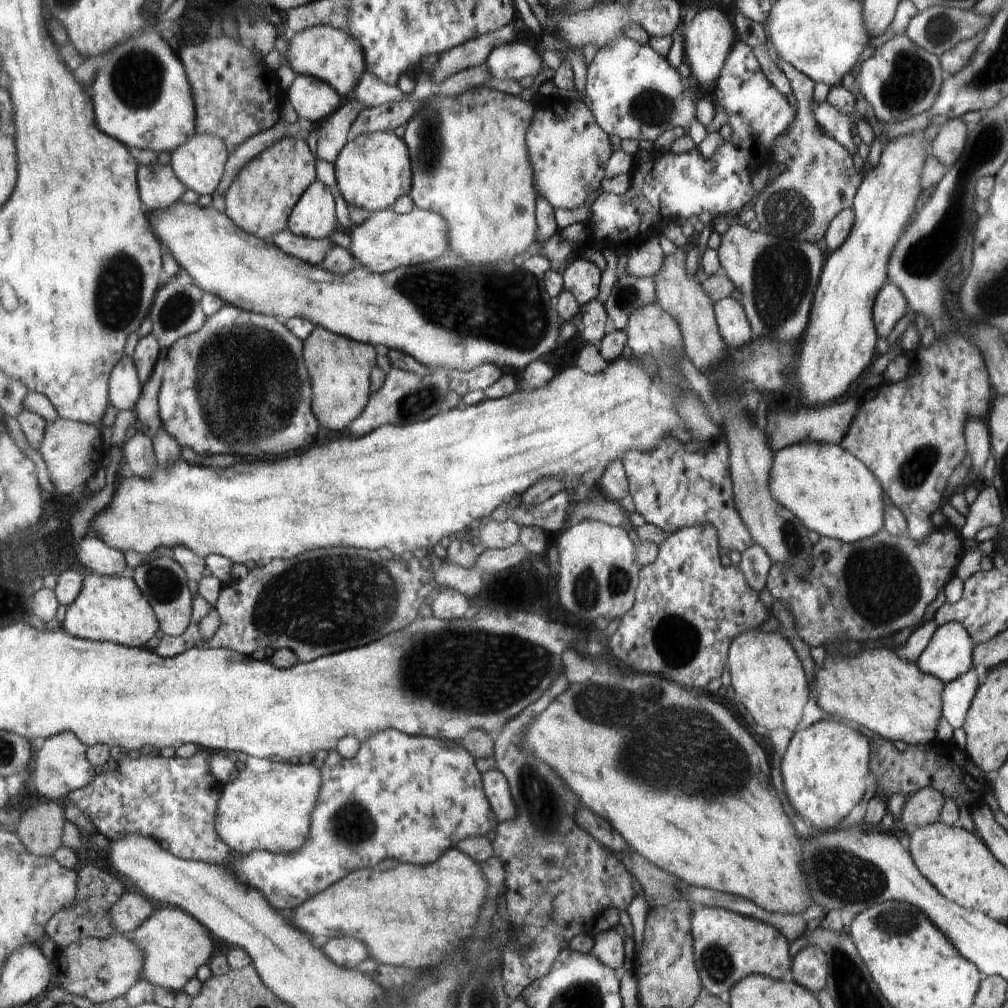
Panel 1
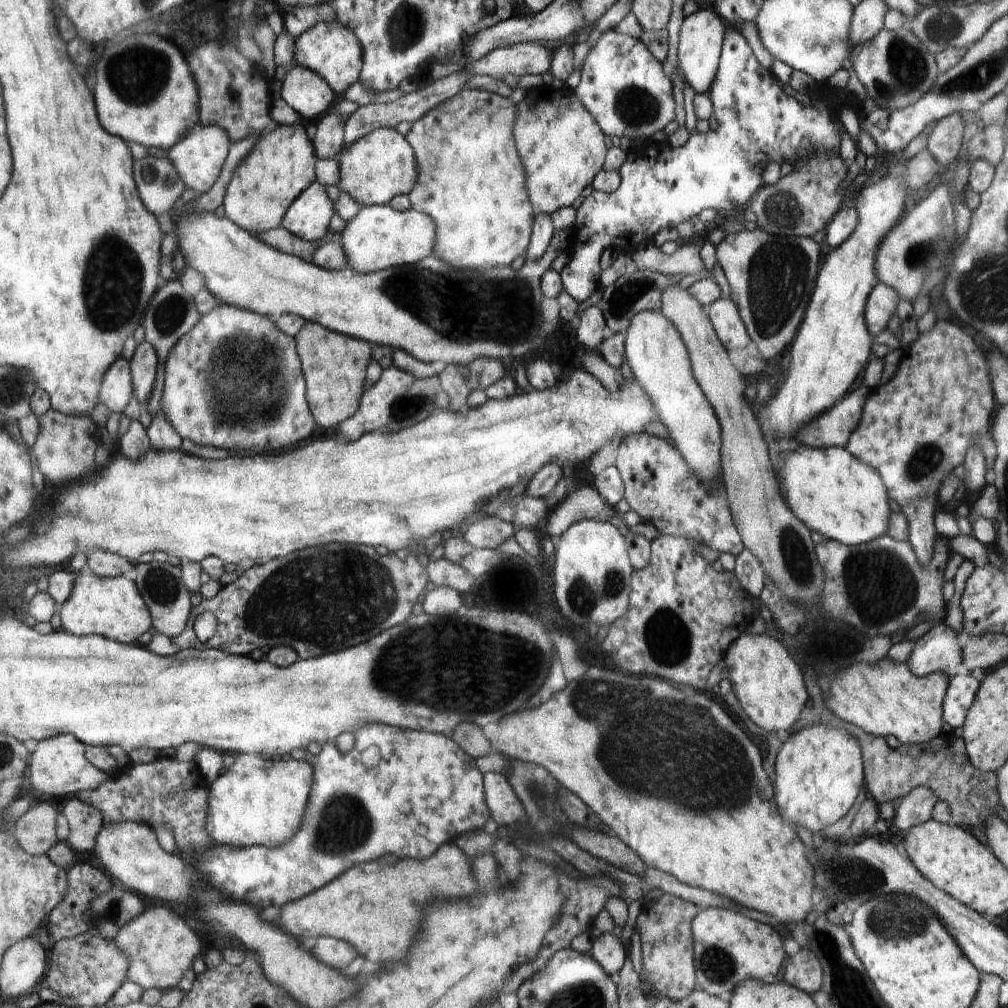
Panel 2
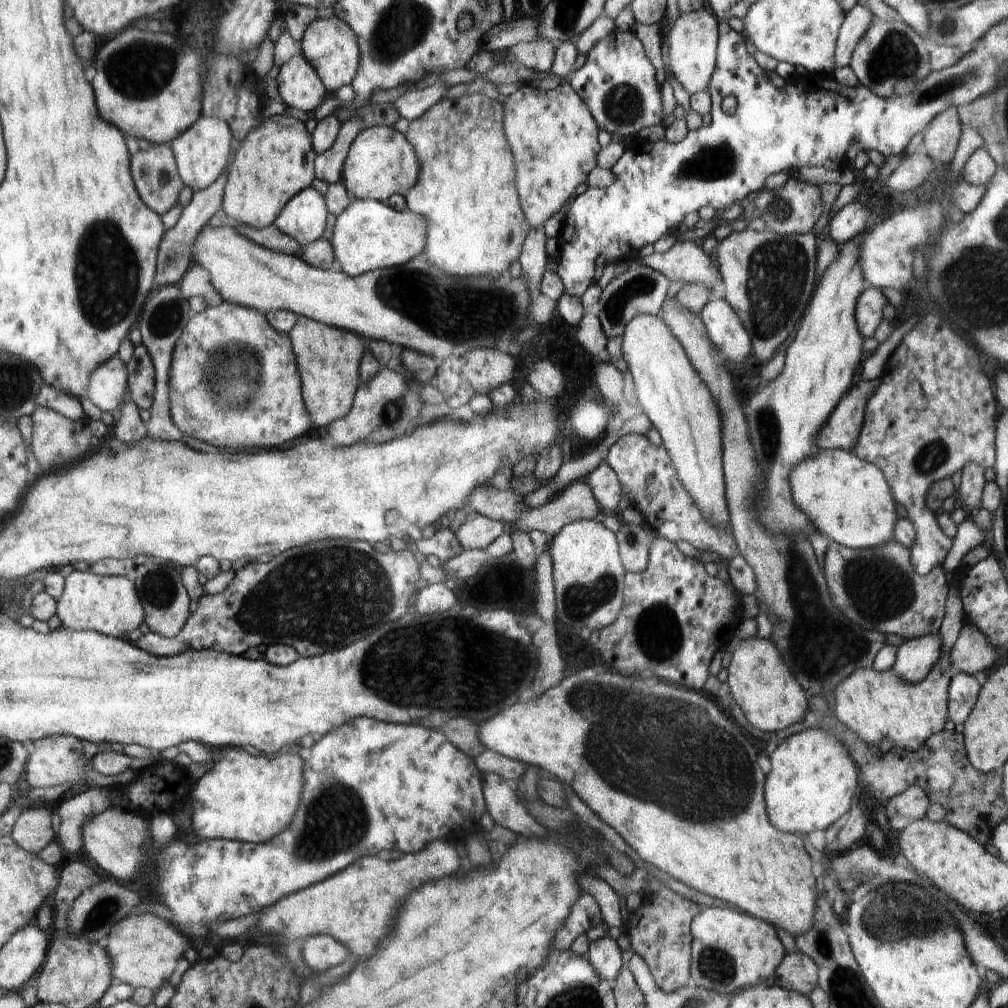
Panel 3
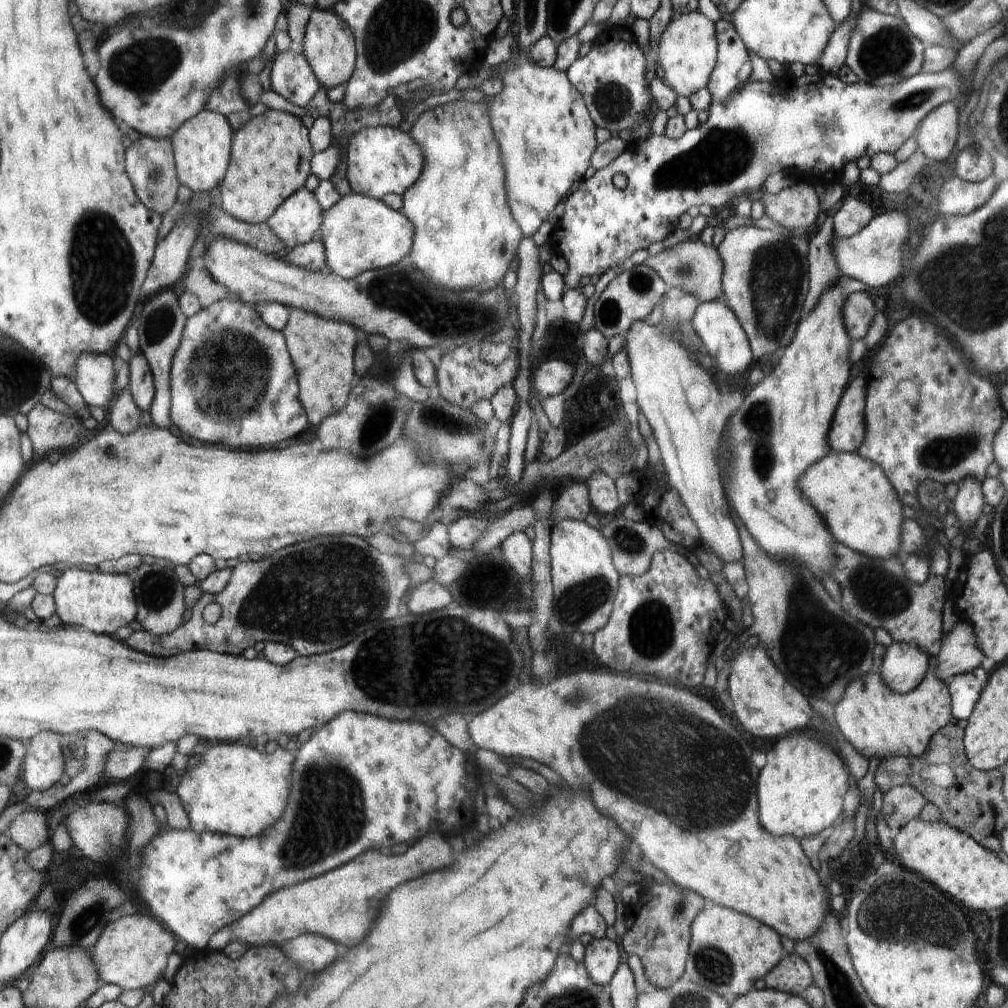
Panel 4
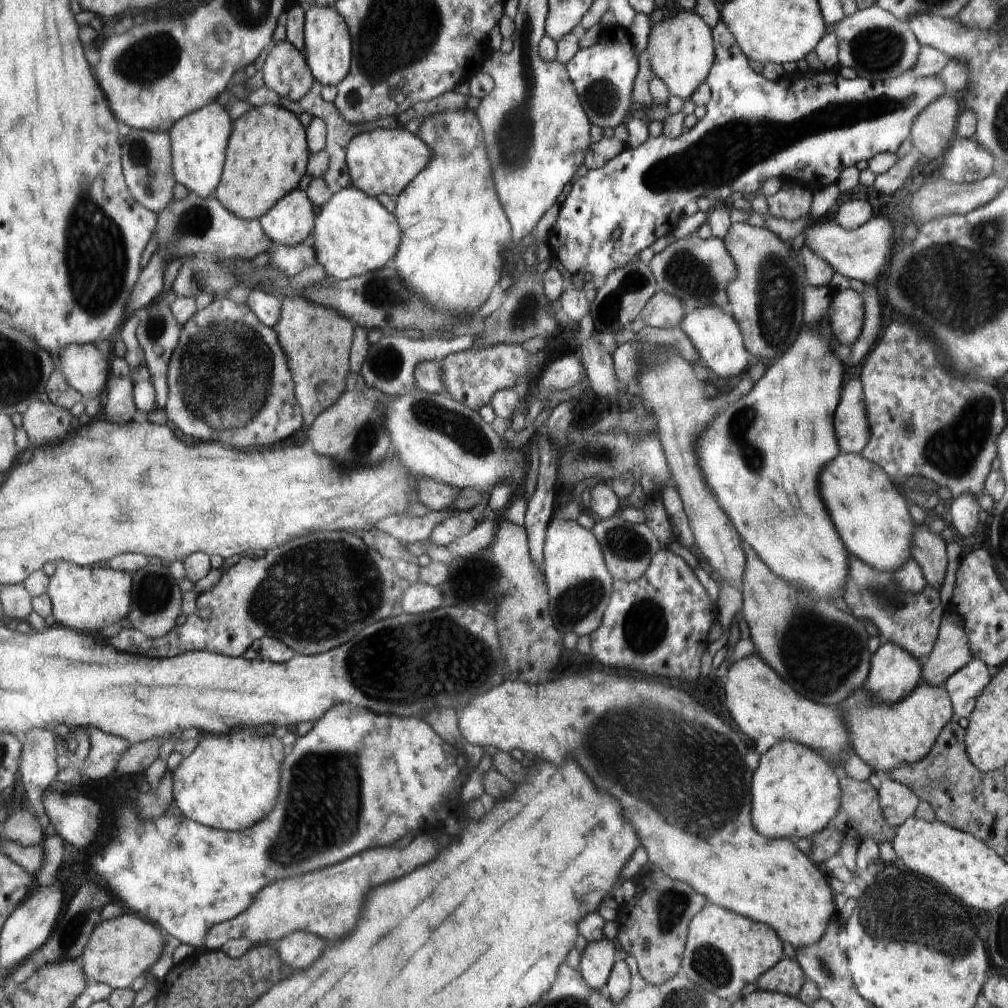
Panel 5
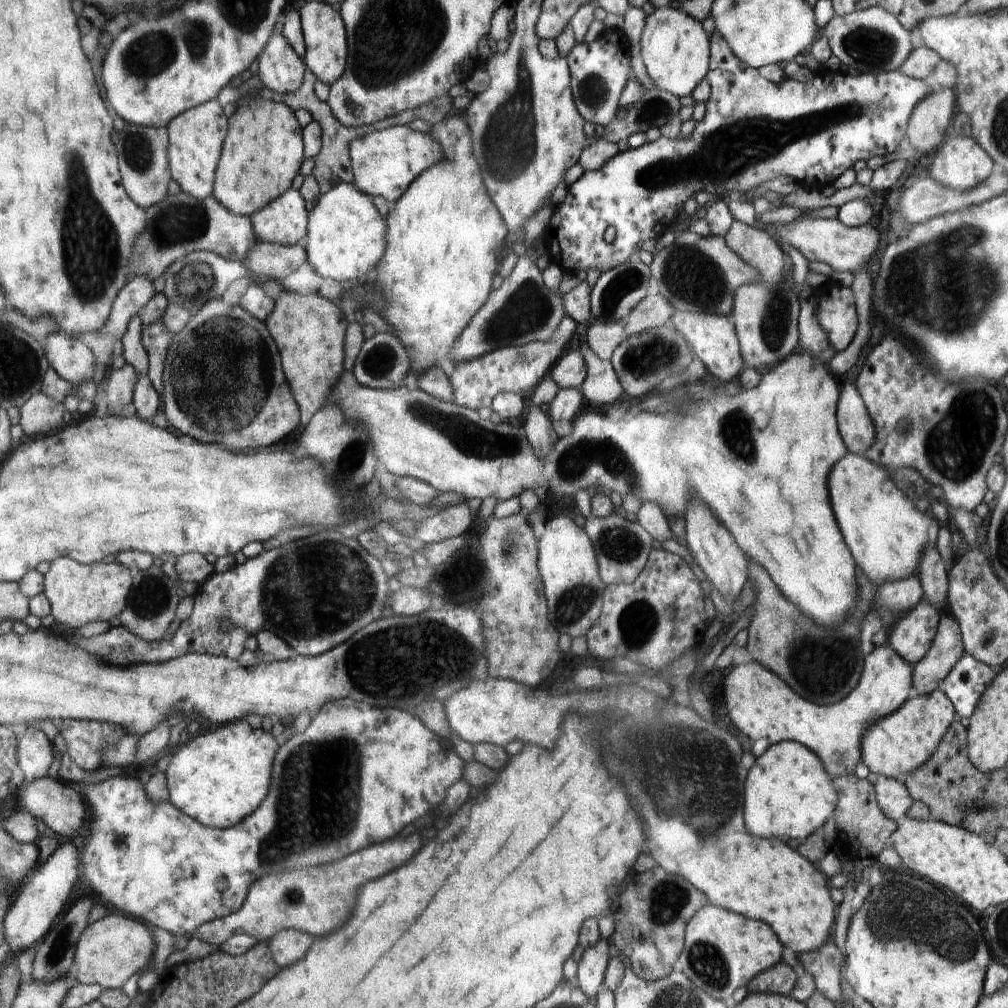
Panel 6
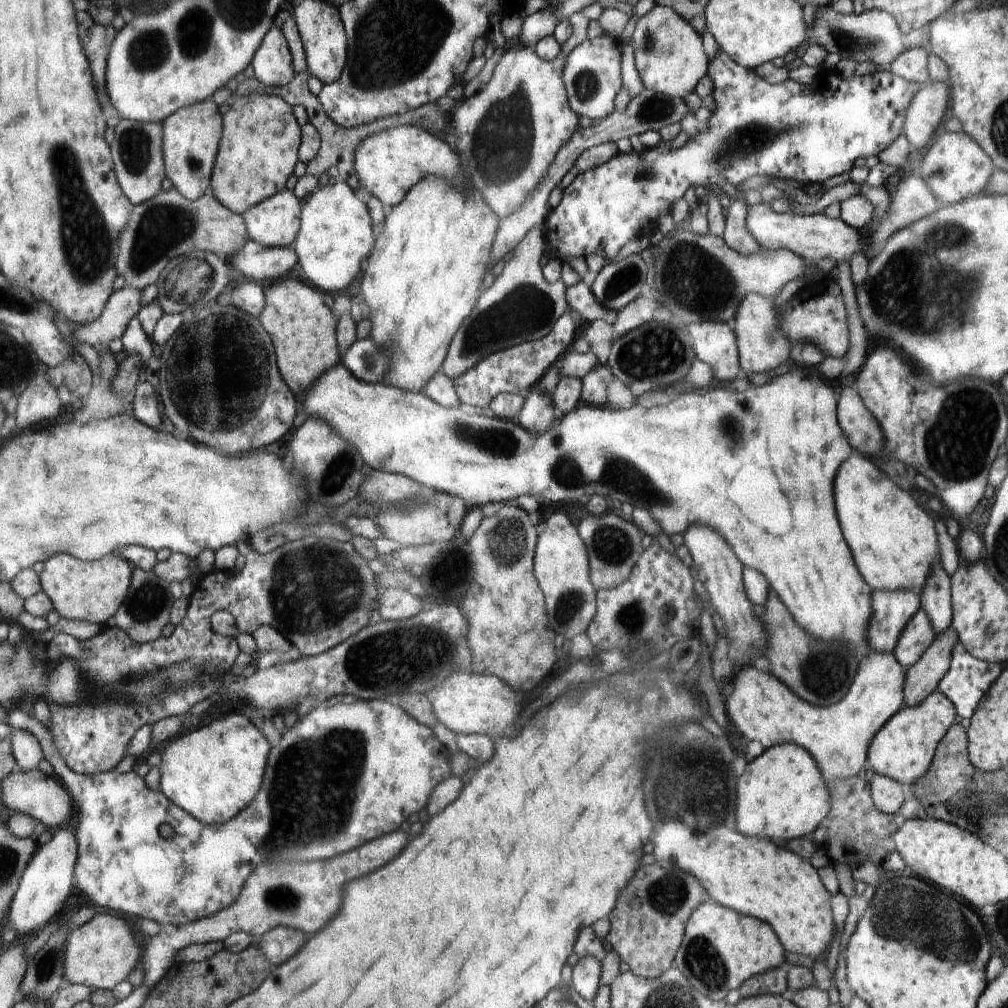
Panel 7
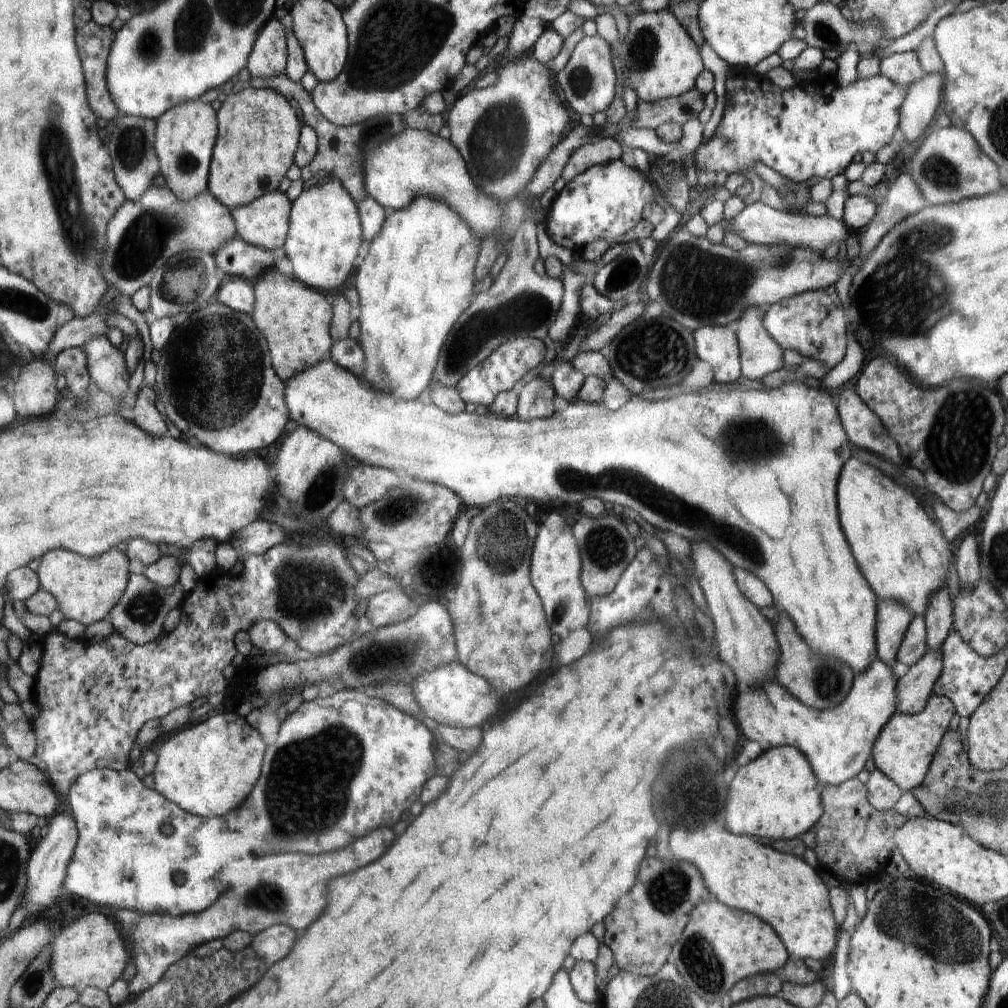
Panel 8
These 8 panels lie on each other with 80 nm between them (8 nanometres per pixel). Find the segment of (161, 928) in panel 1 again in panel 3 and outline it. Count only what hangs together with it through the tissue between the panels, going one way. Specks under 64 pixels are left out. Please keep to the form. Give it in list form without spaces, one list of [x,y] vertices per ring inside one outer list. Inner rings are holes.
[[[156,914],[127,915],[109,933],[109,942],[104,948],[113,960],[113,980],[132,986],[145,987],[154,992],[170,978],[176,962],[184,956],[188,940]]]

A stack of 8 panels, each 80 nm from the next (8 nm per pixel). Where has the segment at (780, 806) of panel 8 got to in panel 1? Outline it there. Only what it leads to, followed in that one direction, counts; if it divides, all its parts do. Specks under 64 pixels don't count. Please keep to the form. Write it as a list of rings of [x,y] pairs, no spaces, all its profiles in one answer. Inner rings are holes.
[[[824,718],[818,724],[798,730],[791,740],[782,758],[782,776],[792,806],[821,831],[838,828],[864,796],[866,776],[871,769],[870,752],[873,752],[868,738],[844,722]]]

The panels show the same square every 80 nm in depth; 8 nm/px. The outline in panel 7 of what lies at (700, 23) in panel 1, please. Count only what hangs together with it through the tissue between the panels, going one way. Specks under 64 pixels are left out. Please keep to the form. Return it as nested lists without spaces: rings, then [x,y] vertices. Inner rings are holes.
[[[656,4],[638,19],[632,42],[643,86],[662,95],[684,99],[698,88],[710,68],[710,60],[702,47],[702,36],[672,7]]]

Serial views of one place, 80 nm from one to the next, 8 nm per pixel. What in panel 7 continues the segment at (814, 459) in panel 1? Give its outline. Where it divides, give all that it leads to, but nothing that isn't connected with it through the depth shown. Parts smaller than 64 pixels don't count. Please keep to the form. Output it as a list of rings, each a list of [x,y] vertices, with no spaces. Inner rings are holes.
[[[859,452],[852,454],[844,466],[840,466],[840,474],[836,474],[836,510],[840,510],[840,526],[844,526],[844,538],[848,538],[848,546],[852,546],[852,554],[856,554],[856,566],[860,566],[860,574],[868,578],[868,586],[872,590],[884,588],[914,589],[920,592],[930,576],[930,568],[938,560],[938,538],[934,532],[934,520],[920,510],[914,500],[900,490],[884,472],[880,472],[868,458]]]

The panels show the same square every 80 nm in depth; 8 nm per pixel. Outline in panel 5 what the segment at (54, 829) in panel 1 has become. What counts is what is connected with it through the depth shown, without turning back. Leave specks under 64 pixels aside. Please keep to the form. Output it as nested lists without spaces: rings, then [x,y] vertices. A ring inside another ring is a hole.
[[[26,810],[14,812],[5,823],[4,835],[20,846],[41,845],[46,834],[36,816]]]

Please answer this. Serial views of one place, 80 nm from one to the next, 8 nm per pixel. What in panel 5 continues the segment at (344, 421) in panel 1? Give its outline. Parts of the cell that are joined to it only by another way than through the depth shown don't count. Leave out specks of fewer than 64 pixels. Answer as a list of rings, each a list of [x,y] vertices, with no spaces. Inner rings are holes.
[[[282,296],[280,320],[274,330],[287,362],[292,362],[292,370],[296,370],[296,386],[300,386],[296,394],[300,394],[299,406],[304,406],[304,418],[308,418],[310,426],[324,410],[336,405],[345,392],[345,382],[350,371],[348,352],[352,344],[352,322],[334,308]]]

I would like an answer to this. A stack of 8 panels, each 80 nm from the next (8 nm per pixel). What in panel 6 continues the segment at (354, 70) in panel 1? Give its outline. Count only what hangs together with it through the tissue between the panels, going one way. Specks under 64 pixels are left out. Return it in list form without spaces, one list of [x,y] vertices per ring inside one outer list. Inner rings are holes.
[[[308,1],[303,4],[299,13],[306,43],[306,54],[303,61],[318,80],[331,85],[343,76],[347,68],[346,50],[348,50],[348,46],[346,46],[345,22],[342,22],[341,14],[336,7],[324,2]]]

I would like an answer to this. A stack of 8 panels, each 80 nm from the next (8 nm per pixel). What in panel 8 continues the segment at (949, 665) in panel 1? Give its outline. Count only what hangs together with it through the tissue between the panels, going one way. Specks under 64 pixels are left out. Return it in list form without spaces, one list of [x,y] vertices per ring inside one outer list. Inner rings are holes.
[[[876,658],[866,672],[855,673],[850,694],[842,704],[819,711],[800,702],[772,678],[755,688],[738,688],[733,713],[739,730],[749,740],[759,742],[763,752],[784,745],[796,747],[811,763],[820,786],[842,785],[864,768],[879,734],[898,712],[898,680],[894,668]]]

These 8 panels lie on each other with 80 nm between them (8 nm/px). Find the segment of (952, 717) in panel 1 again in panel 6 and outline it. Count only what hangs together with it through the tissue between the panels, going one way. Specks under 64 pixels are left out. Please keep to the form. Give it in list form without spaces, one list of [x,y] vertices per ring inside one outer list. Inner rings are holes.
[[[964,654],[960,657],[941,685],[944,694],[955,706],[958,716],[972,716],[980,696],[994,680],[998,670],[973,656]]]

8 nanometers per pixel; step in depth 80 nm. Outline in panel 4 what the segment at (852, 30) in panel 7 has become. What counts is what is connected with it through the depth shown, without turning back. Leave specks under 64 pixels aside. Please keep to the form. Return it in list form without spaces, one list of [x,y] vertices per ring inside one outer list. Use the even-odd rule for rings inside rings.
[[[863,8],[859,14],[850,42],[848,42],[846,66],[854,72],[859,81],[870,82],[872,86],[900,84],[904,78],[911,78],[923,70],[923,54],[926,46],[912,34],[904,20],[897,15]]]

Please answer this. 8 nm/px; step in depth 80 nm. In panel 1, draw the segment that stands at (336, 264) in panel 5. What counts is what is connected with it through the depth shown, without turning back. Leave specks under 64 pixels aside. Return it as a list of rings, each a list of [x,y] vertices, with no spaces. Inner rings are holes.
[[[389,207],[372,212],[362,224],[350,230],[350,254],[364,270],[383,274],[402,266],[420,265],[450,253],[448,223],[436,212],[418,209],[397,214]]]

